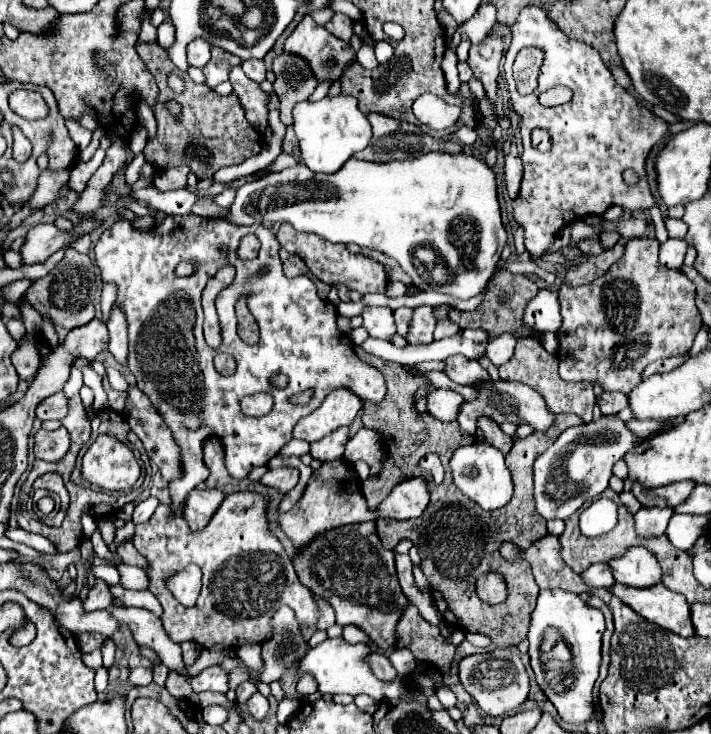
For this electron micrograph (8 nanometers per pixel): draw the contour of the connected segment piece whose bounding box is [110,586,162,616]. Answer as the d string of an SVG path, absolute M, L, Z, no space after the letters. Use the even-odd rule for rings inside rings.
M110 586L110 592L112 592L114 598L124 600L124 604L146 608L146 610L150 610L150 612L156 614L156 616L162 614L160 602L158 602L156 596L152 596L148 590L124 590L122 586Z

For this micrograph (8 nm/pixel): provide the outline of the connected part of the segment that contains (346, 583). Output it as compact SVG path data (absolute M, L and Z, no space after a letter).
M376 522L348 524L322 534L308 548L296 554L294 568L306 588L332 604L340 626L360 626L382 650L396 646L396 624L410 602L402 594L396 578L394 552L382 546Z

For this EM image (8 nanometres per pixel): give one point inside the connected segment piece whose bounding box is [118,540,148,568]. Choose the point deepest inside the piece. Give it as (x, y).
(128, 554)

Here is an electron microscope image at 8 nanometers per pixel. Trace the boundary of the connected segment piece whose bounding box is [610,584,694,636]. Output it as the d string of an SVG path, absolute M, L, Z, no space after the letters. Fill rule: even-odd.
M614 584L610 588L618 600L638 612L642 618L666 628L678 636L692 636L694 628L690 622L690 606L686 598L678 592L668 590L664 584L650 588L632 588L624 584Z

